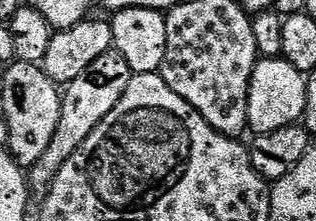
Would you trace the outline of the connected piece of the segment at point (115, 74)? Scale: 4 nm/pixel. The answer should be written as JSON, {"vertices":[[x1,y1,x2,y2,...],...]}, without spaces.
{"vertices":[[112,49,108,53,100,53,100,57,96,57,96,61,92,61,92,65,88,65,88,69,76,77,76,81,65,84,56,133,53,134,48,149,44,149,40,161,36,161,36,165,28,171,28,183,35,192,49,191,56,173,60,173,60,165,64,165,64,161,68,161,68,157,72,157,72,153,84,145,88,133,92,133,92,129,96,129,96,125,100,125,100,121,104,121,104,117,116,109,120,97,124,97,128,89,131,74,128,61,124,61,124,57]]}

